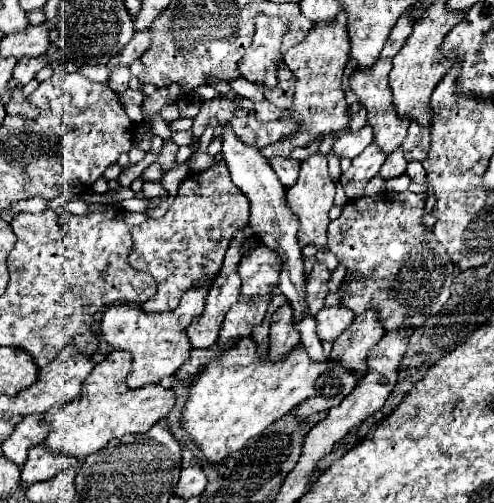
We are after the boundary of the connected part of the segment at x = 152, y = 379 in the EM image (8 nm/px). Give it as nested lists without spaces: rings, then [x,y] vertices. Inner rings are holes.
[[[191,289],[183,295],[181,303],[173,311],[165,313],[147,313],[135,305],[113,305],[103,313],[101,331],[103,339],[113,349],[125,349],[133,355],[133,371],[127,377],[129,387],[143,387],[149,383],[159,383],[165,377],[171,377],[179,367],[189,359],[191,343],[187,339],[189,323],[203,313],[205,297],[209,289]]]

